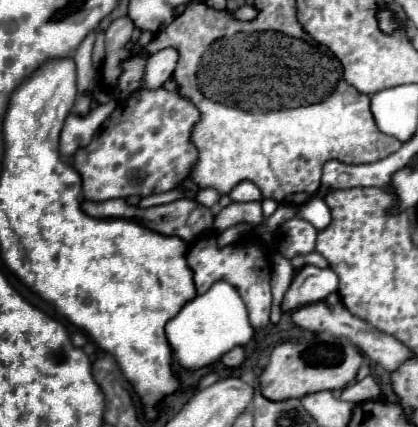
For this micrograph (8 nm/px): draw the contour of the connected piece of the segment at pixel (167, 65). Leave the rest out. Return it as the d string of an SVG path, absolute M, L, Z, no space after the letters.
M162 49L156 55L150 55L146 61L144 77L140 81L140 89L160 89L164 83L172 77L172 71L176 67L176 51L174 49Z

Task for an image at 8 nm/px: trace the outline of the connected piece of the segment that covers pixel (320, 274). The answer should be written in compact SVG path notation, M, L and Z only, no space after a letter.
M304 265L296 273L282 309L292 311L304 303L316 303L324 301L330 293L338 291L338 275L328 267L328 269L318 269L314 265Z

